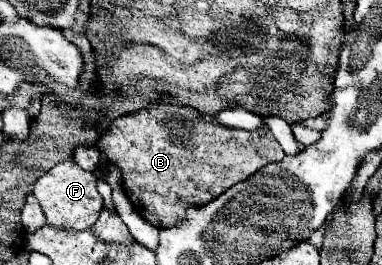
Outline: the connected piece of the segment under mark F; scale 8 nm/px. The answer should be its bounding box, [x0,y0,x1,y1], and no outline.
[32,161,104,229]

